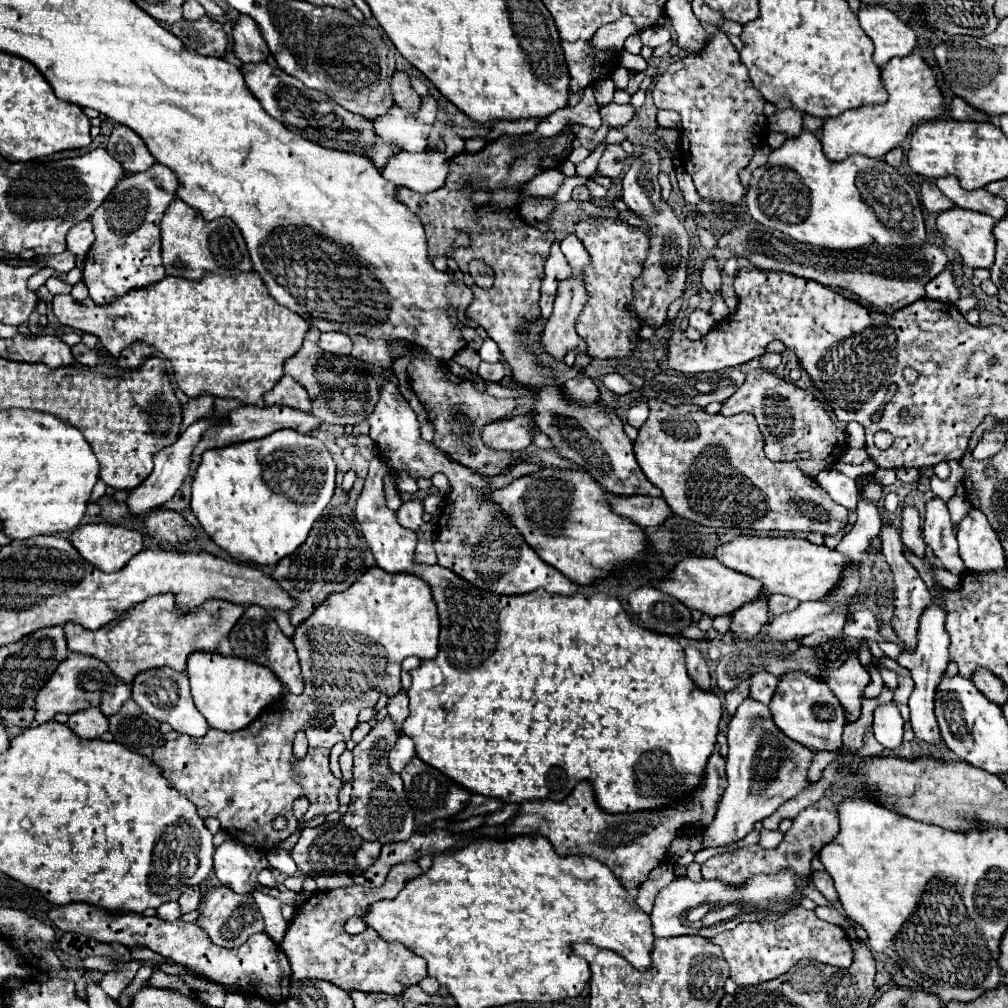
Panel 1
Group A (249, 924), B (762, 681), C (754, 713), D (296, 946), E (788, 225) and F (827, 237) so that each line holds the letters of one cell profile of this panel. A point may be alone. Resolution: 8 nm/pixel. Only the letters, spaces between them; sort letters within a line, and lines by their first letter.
A
B
C
D
E F

